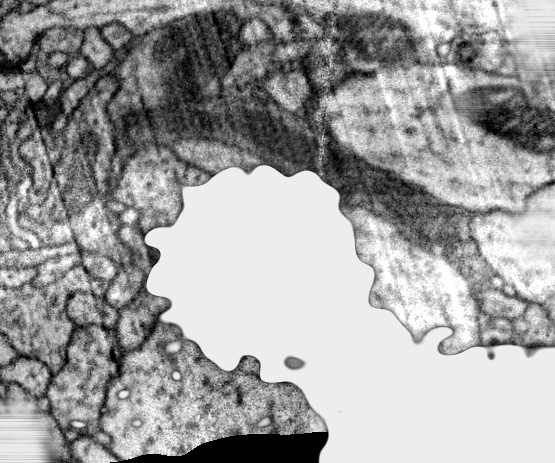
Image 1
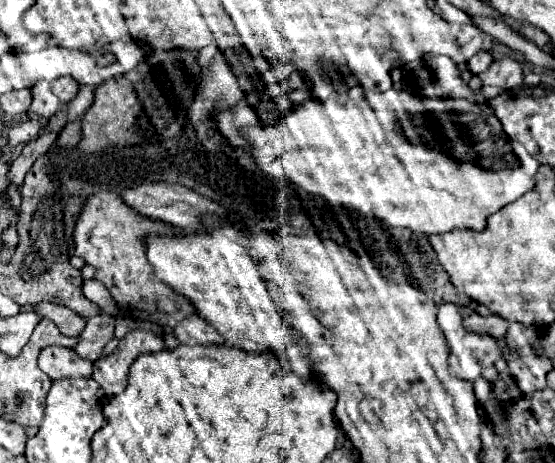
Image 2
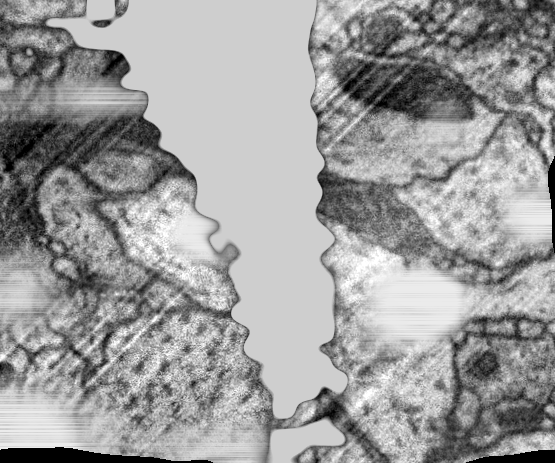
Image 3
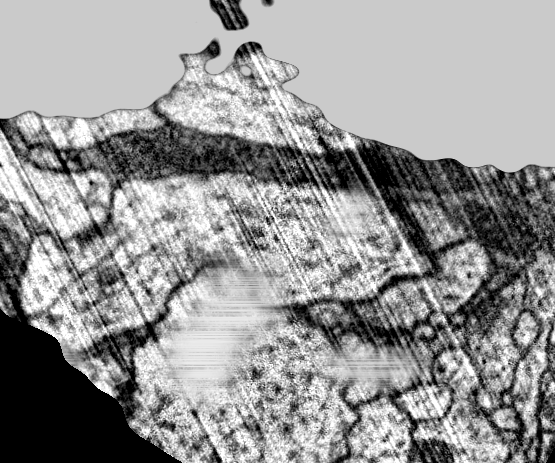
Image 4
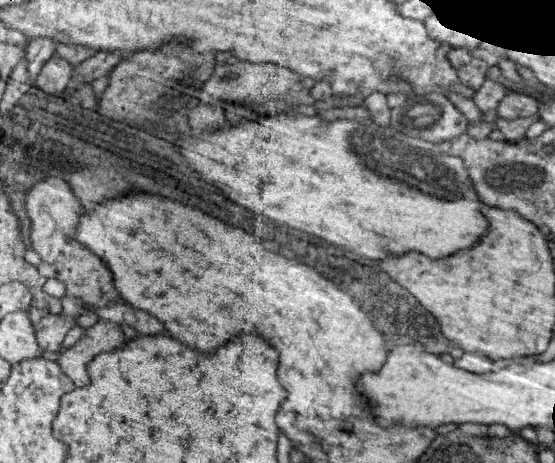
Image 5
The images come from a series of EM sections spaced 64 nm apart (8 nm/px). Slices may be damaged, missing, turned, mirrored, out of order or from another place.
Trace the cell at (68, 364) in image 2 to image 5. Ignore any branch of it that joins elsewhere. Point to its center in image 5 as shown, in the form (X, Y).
(16, 340)

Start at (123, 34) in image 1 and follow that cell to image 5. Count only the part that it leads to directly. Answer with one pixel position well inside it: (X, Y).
(53, 79)

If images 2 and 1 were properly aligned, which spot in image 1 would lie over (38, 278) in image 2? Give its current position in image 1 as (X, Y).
(71, 218)

